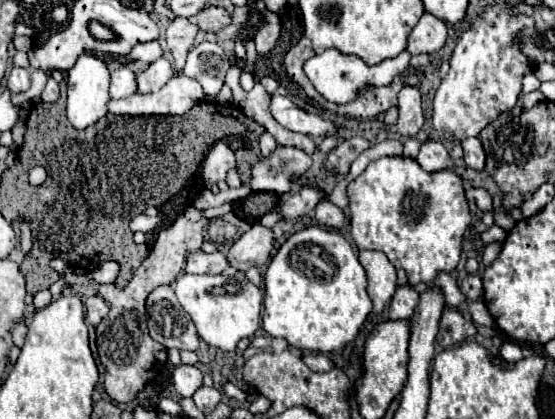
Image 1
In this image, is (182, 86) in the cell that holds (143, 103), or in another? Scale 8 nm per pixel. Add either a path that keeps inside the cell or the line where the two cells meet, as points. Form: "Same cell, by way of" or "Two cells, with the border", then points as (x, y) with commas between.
Same cell, by way of (162, 102)

